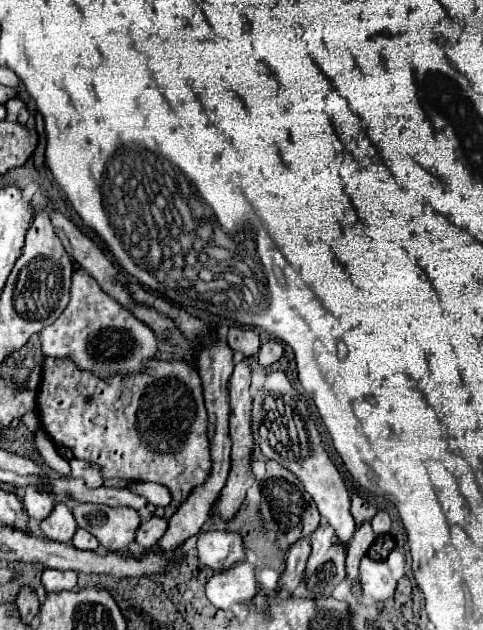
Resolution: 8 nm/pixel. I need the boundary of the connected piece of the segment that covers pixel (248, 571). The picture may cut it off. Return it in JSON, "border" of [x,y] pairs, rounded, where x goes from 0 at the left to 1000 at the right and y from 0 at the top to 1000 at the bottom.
{"border":[[[503,890],[466,910],[445,910],[429,922],[424,938],[429,938],[429,951],[449,967],[478,967],[482,957],[520,954],[532,941],[528,900]]]}

